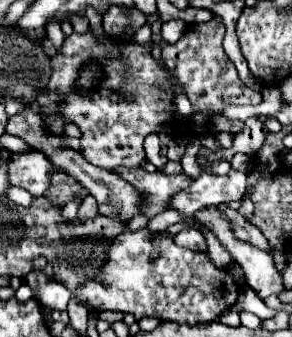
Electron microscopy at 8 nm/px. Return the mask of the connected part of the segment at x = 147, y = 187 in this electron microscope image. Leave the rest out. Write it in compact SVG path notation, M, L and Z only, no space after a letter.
M117 167L113 173L123 177L125 181L129 181L143 195L141 215L145 215L147 219L151 219L153 215L165 211L167 201L177 191L183 191L191 185L191 179L185 173L181 173L181 175L163 175L159 171L149 173L143 167L135 167L135 169Z

